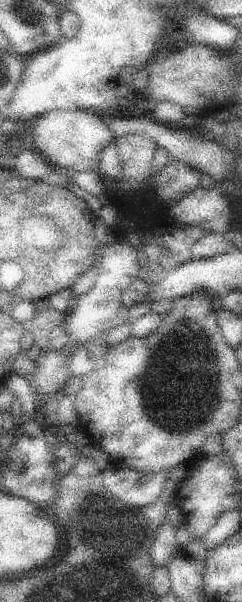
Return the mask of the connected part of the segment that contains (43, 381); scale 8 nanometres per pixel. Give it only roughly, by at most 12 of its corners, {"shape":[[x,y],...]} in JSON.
{"shape":[[48,351],[36,363],[34,387],[54,393],[68,387],[70,357]]}

